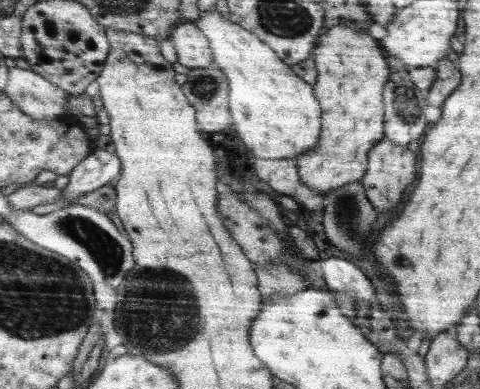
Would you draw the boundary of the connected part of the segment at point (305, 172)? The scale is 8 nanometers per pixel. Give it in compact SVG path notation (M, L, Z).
M344 23L335 24L334 27L329 28L329 30L323 34L323 40L319 40L319 48L315 48L315 56L310 56L313 57L315 61L315 68L318 74L318 78L313 82L314 93L319 100L323 100L323 128L320 133L323 134L323 136L319 137L319 148L313 148L311 152L299 156L299 160L297 160L296 164L299 178L303 180L303 184L309 186L311 190L319 192L321 195L329 194L331 190L337 190L337 188L341 188L341 186L345 186L345 184L360 181L363 175L366 174L366 171L369 170L369 154L371 150L374 150L375 146L385 138L385 126L383 126L383 96L385 96L385 92L383 92L383 86L387 86L387 82L390 82L390 80L387 80L387 78L389 78L387 62L385 62L385 58L381 56L381 50L379 50L375 38L373 38L368 31L363 32L363 30L355 28L353 24L349 24L349 26L343 26L343 24Z

